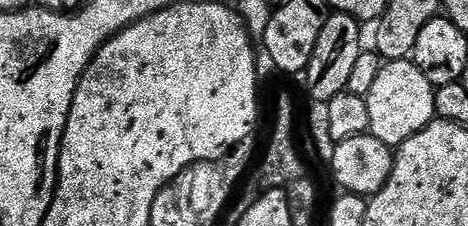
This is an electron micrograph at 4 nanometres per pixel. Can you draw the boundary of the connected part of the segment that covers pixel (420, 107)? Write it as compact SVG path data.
M396 59L383 62L380 73L367 93L366 104L368 105L368 121L370 122L369 134L374 135L380 141L384 141L391 149L397 149L408 137L420 133L428 124L433 123L434 114L434 92L436 88L433 83L424 77L424 73L410 59Z

